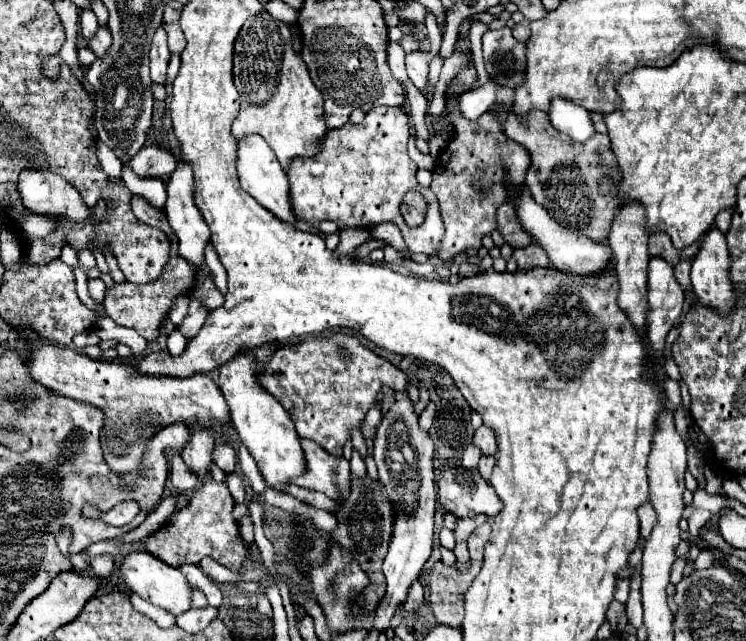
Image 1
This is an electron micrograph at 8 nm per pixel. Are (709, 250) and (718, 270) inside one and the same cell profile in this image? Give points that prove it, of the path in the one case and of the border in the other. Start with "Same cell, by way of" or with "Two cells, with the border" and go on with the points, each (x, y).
Same cell, by way of (708, 260)

